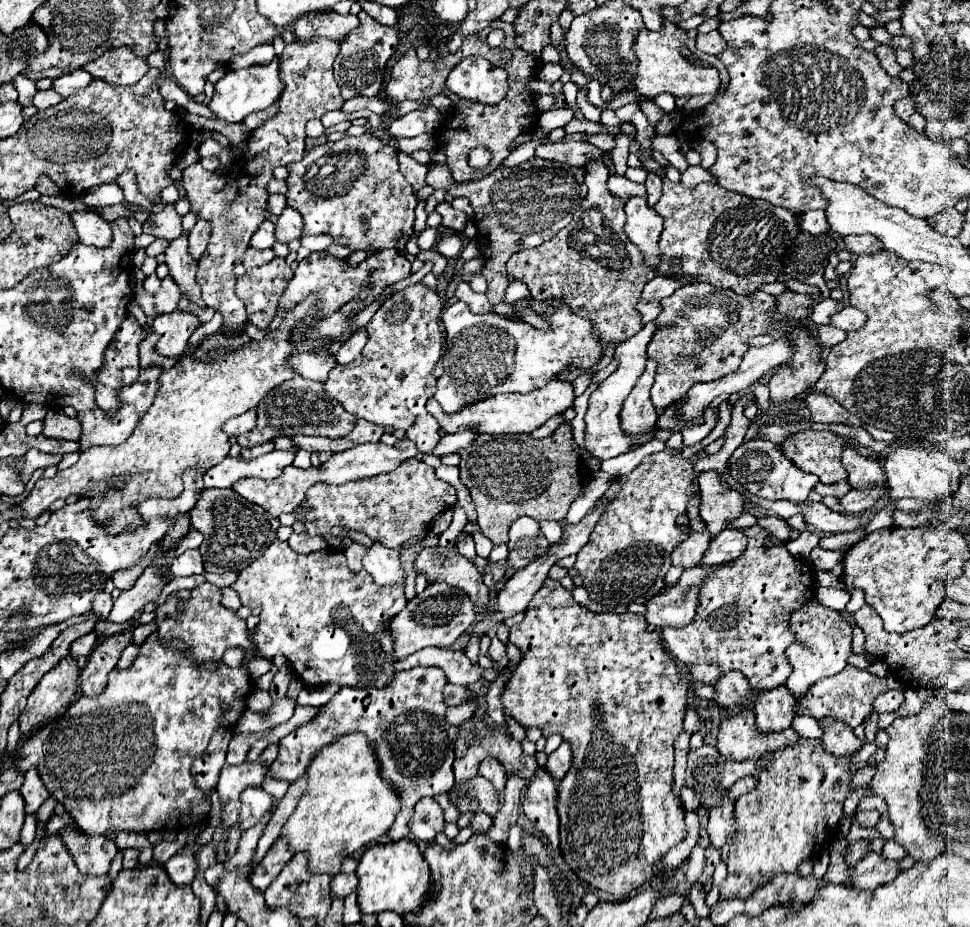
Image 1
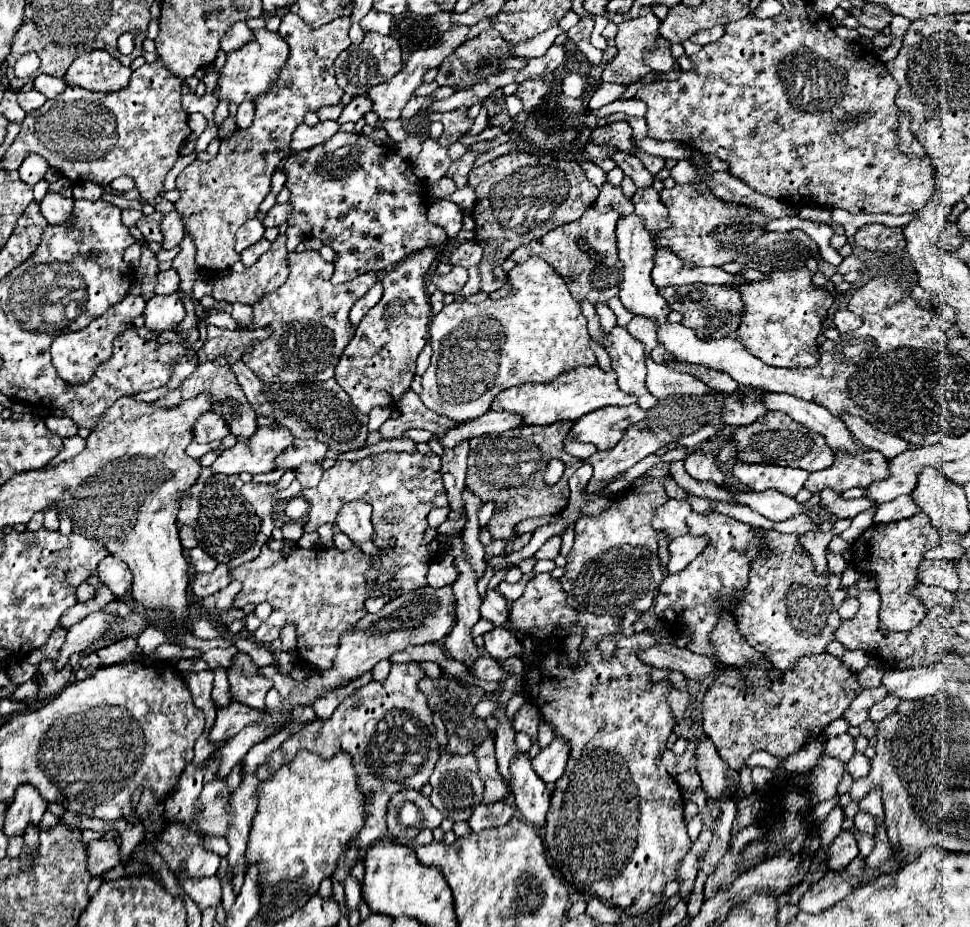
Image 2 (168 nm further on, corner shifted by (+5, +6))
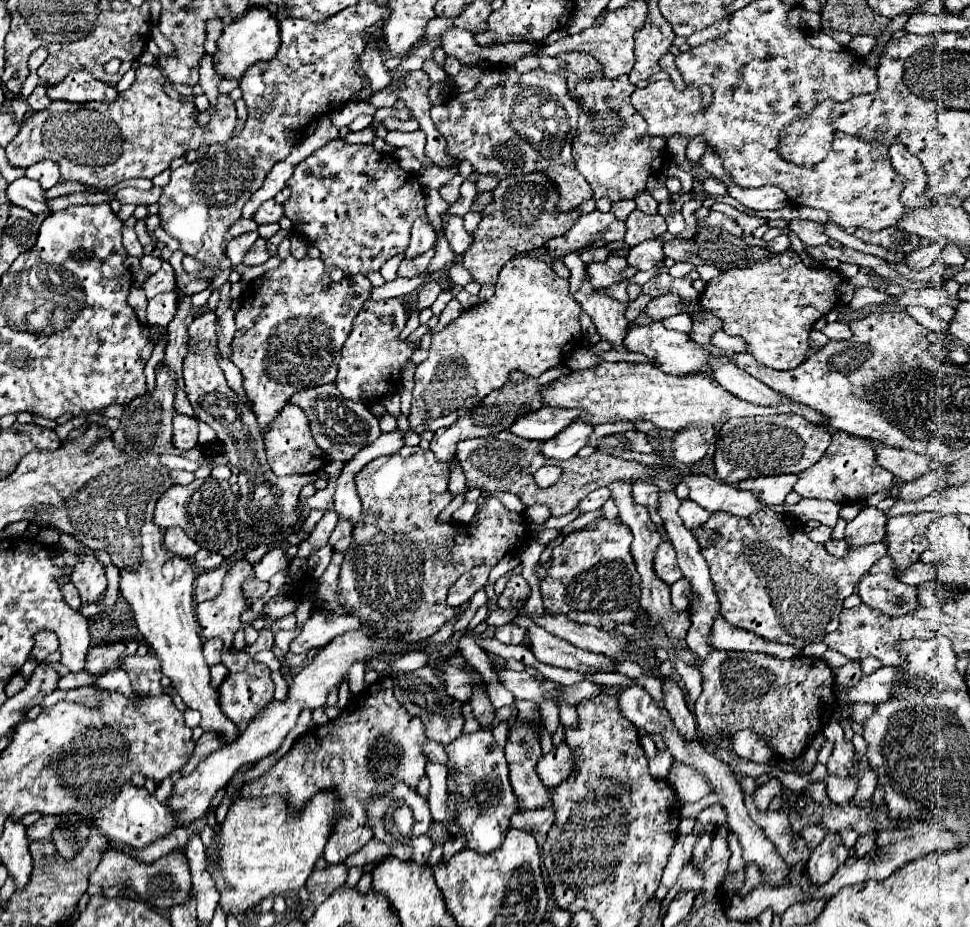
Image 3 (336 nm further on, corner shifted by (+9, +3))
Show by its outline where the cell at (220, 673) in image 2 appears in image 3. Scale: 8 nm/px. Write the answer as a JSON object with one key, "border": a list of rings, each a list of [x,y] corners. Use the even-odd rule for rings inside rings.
{"border":[[[209,639],[209,641],[205,641],[205,645],[203,645],[205,663],[209,667],[221,663],[221,651],[223,651],[223,641],[221,639]]]}

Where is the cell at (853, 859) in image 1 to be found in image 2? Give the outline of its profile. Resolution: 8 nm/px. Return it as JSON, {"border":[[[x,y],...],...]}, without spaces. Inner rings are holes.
{"border":[[[839,832],[829,846],[829,868],[839,870],[849,866],[859,854],[857,842],[849,832]]]}

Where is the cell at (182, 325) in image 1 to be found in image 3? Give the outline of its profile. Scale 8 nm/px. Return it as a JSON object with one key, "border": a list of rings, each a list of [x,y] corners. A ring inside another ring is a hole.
{"border":[[[163,293],[153,299],[149,299],[147,305],[147,323],[149,325],[169,325],[173,315],[175,315],[175,305],[177,305],[177,293]]]}

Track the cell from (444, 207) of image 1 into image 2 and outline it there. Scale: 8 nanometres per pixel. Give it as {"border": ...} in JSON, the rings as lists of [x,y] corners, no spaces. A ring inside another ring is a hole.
{"border":[[[435,200],[429,204],[429,210],[427,210],[427,218],[445,228],[447,230],[447,236],[449,238],[455,238],[463,226],[463,212],[457,204],[449,202],[449,200]]]}

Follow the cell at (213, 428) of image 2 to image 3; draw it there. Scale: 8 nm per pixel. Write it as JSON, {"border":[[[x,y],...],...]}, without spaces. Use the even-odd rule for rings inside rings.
{"border":[[[175,415],[173,419],[173,447],[179,447],[183,451],[197,447],[197,433],[199,433],[199,421],[189,415]]]}

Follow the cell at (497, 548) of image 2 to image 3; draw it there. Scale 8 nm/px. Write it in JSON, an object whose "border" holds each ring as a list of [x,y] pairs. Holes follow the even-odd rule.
{"border":[[[401,447],[395,455],[383,455],[379,459],[373,459],[371,463],[367,463],[367,467],[363,467],[363,471],[359,471],[359,475],[355,475],[355,485],[357,485],[357,493],[361,497],[361,503],[363,503],[363,523],[359,523],[355,527],[355,543],[351,545],[351,553],[349,553],[349,559],[347,563],[343,563],[341,567],[341,577],[339,577],[339,587],[337,587],[337,593],[341,597],[341,603],[345,607],[345,611],[349,615],[355,615],[361,619],[361,623],[377,623],[377,625],[385,625],[385,627],[395,627],[399,629],[399,633],[403,635],[405,641],[411,641],[411,643],[419,643],[419,641],[425,641],[427,637],[431,637],[447,619],[451,619],[453,615],[459,613],[459,609],[453,609],[445,603],[447,599],[447,591],[449,587],[455,583],[455,579],[459,575],[463,575],[465,571],[469,571],[471,567],[477,567],[477,565],[497,565],[499,559],[503,559],[505,555],[511,555],[515,553],[521,545],[527,543],[529,539],[529,523],[523,515],[515,513],[515,511],[509,511],[503,507],[503,503],[497,499],[497,497],[489,497],[485,501],[481,508],[478,508],[472,523],[468,527],[456,526],[453,523],[437,523],[437,515],[451,503],[453,495],[449,493],[447,489],[447,481],[449,481],[449,467],[445,463],[439,463],[435,459],[435,455],[431,451],[423,451],[421,447]]]}

